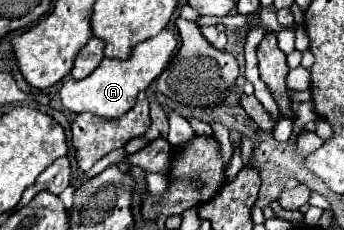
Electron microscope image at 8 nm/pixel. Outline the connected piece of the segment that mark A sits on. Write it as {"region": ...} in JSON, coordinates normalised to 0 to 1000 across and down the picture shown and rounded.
{"region":[[[477,122],[459,157],[442,157],[401,200],[384,209],[384,235],[372,261],[343,261],[343,252],[302,252],[291,287],[250,339],[238,348],[198,348],[174,383],[174,426],[180,452],[203,487],[267,487],[297,513],[343,513],[360,504],[372,478],[390,470],[390,443],[401,426],[401,400],[424,391],[442,348],[453,348],[471,304],[494,278],[517,209],[517,174],[500,130]]]}

